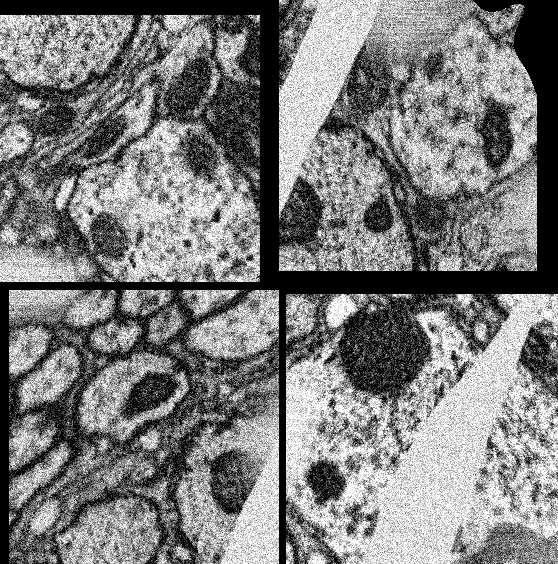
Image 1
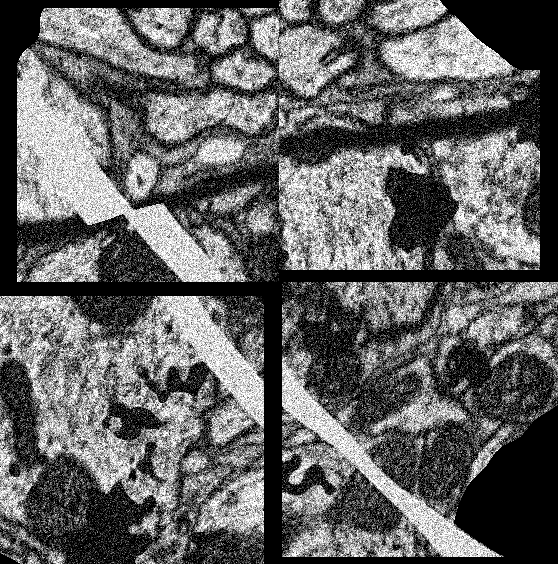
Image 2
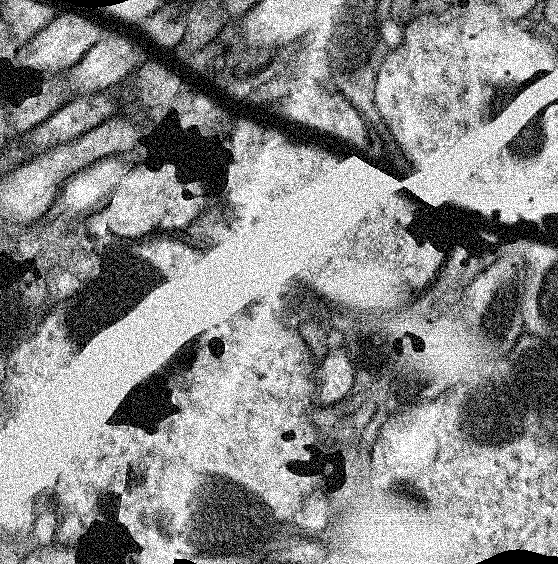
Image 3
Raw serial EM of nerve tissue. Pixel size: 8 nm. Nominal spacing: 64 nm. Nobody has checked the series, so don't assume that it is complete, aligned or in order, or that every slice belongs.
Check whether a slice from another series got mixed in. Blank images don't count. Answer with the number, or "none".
none

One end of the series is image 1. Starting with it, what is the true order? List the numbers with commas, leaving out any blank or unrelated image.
1, 3, 2

